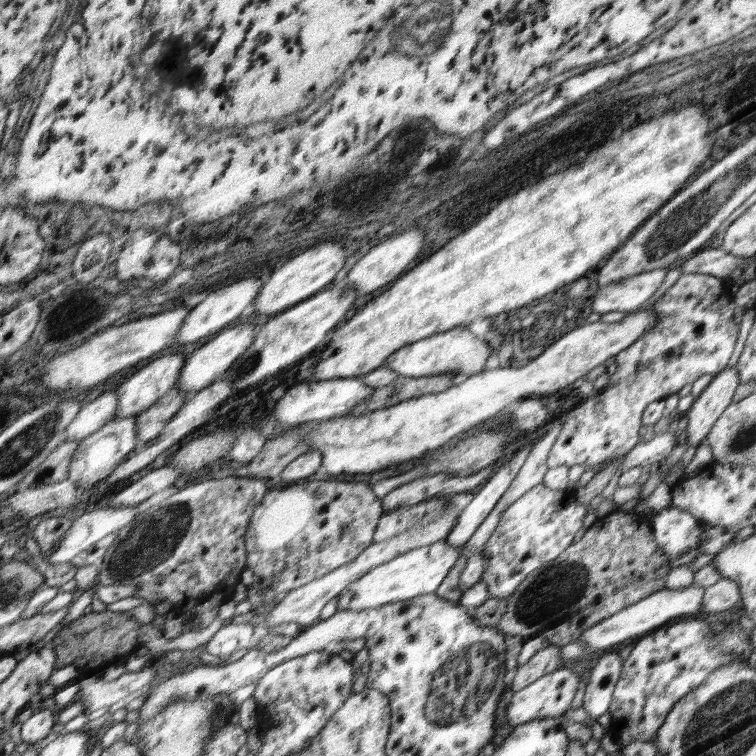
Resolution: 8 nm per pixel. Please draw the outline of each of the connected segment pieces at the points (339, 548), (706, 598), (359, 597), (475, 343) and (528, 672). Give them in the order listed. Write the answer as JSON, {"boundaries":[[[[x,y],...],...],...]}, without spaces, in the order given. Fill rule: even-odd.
{"boundaries":[[[[314,480],[300,486],[268,491],[262,502],[254,508],[245,534],[246,568],[260,577],[262,586],[269,586],[278,594],[278,600],[295,588],[301,587],[328,575],[343,564],[356,559],[362,551],[370,547],[386,510],[381,498],[377,497],[371,486],[364,482],[327,482]]],[[[720,577],[712,586],[705,588],[700,606],[702,614],[708,615],[732,608],[742,600],[739,592],[740,589],[735,580]]],[[[439,540],[395,556],[392,560],[373,568],[363,577],[351,582],[344,590],[341,590],[340,595],[336,596],[337,610],[356,612],[370,610],[382,604],[435,593],[452,570],[453,564],[457,563],[464,545],[450,546],[445,540]]],[[[458,326],[450,331],[438,333],[438,335],[430,336],[428,339],[398,349],[398,352],[387,358],[387,362],[383,366],[407,377],[453,372],[453,384],[457,385],[464,382],[469,376],[482,372],[488,355],[488,346],[482,340],[478,340],[466,326]]],[[[548,645],[547,648],[540,649],[540,652],[535,650],[530,661],[515,670],[510,690],[514,693],[520,691],[545,675],[569,665],[570,663],[560,660],[560,649],[560,646]]]]}

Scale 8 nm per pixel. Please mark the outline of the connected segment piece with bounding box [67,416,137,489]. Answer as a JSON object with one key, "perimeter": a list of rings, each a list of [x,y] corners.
{"perimeter":[[[116,416],[90,436],[83,438],[70,459],[67,478],[77,483],[78,488],[82,489],[90,488],[100,480],[104,480],[137,447],[135,443],[136,417],[120,418]]]}

